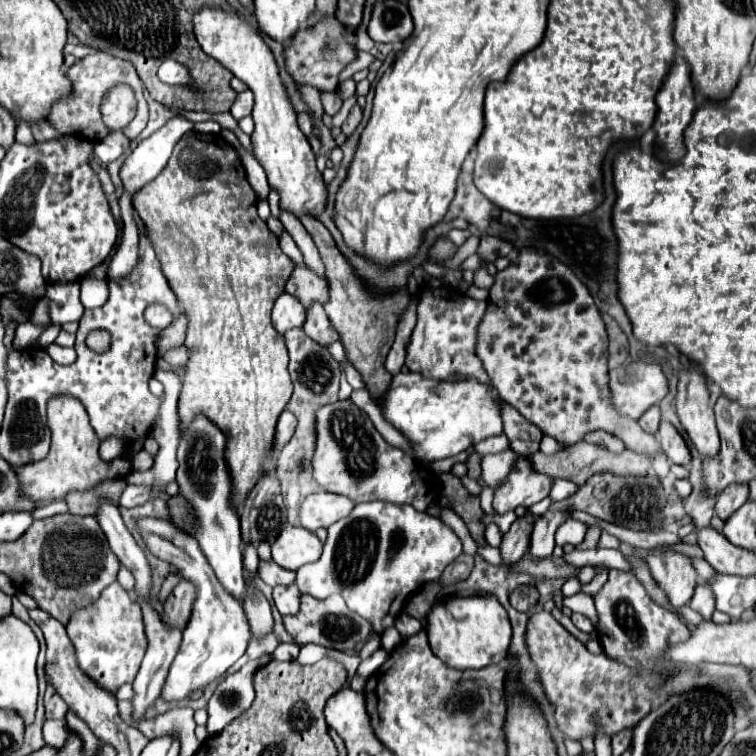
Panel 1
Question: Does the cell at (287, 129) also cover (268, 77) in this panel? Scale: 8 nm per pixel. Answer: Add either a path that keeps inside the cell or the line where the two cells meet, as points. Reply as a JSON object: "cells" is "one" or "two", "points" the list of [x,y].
{"cells":"one","points":[[276,102]]}

